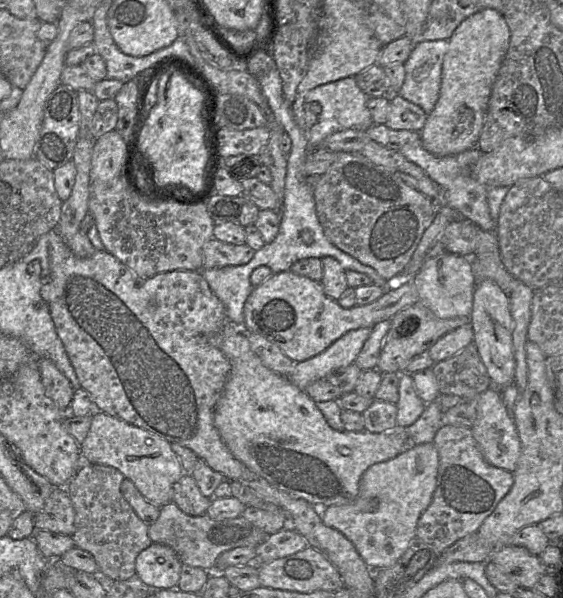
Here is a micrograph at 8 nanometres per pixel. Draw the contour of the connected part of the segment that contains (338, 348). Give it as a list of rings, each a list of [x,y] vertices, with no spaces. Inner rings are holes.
[[[368,327],[348,331],[320,354],[297,362],[290,375],[285,377],[305,390],[312,382],[339,373],[355,362],[370,333]]]

